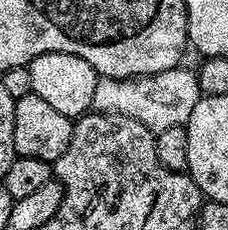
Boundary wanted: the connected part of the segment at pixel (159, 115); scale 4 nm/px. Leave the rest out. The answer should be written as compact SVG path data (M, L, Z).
M184 69L147 74L144 78L97 77L92 110L101 114L130 116L155 135L166 132L166 128L187 127L190 112L194 112L194 104L198 104L202 95L195 73Z

